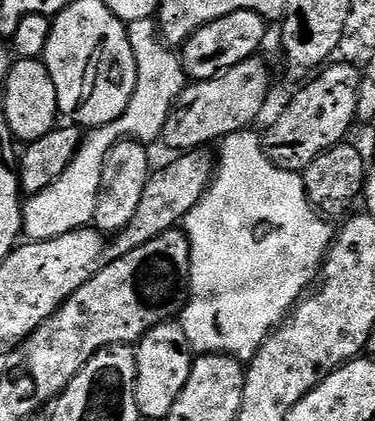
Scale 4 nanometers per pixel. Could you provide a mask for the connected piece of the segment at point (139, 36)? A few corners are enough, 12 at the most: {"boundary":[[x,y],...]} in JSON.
{"boundary":[[153,18],[129,22],[129,105],[89,130],[65,171],[23,204],[22,233],[56,239],[91,220],[106,153],[161,138],[188,84]]}

